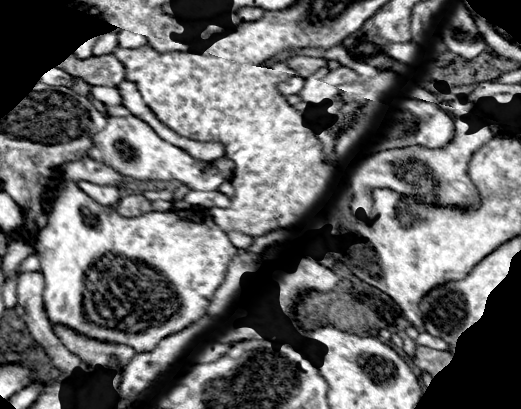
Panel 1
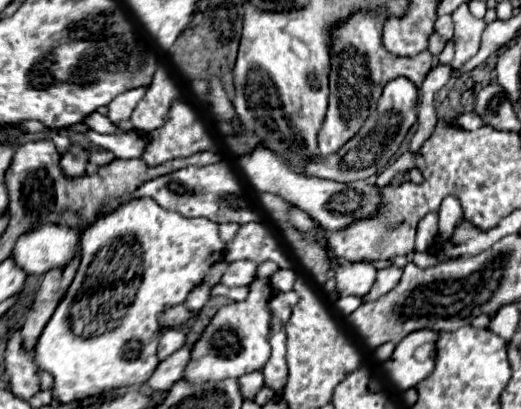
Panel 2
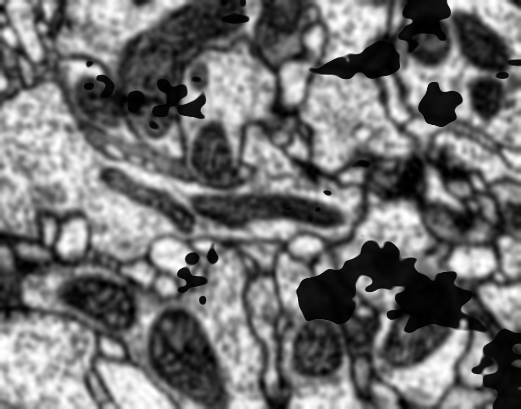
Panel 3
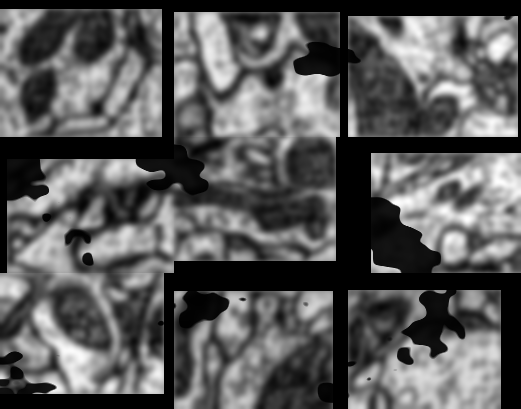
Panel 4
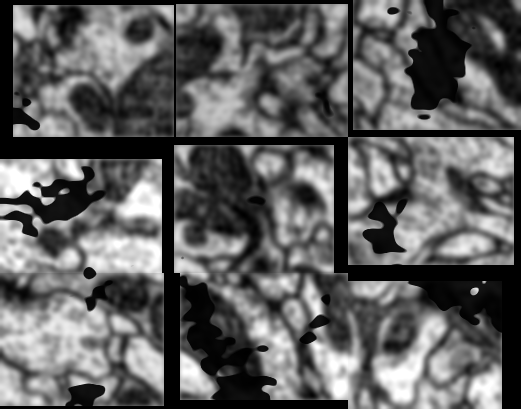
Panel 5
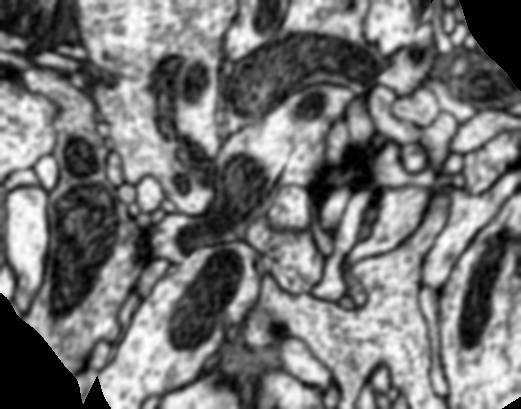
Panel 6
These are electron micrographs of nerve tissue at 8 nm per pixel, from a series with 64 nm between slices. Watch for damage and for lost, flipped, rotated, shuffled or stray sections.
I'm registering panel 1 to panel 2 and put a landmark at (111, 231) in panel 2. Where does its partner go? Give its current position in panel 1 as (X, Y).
(159, 329)

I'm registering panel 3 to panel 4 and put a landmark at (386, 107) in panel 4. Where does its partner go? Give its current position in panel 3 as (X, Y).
(150, 85)

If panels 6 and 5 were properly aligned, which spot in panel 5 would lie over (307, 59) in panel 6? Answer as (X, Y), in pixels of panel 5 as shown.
(155, 93)

